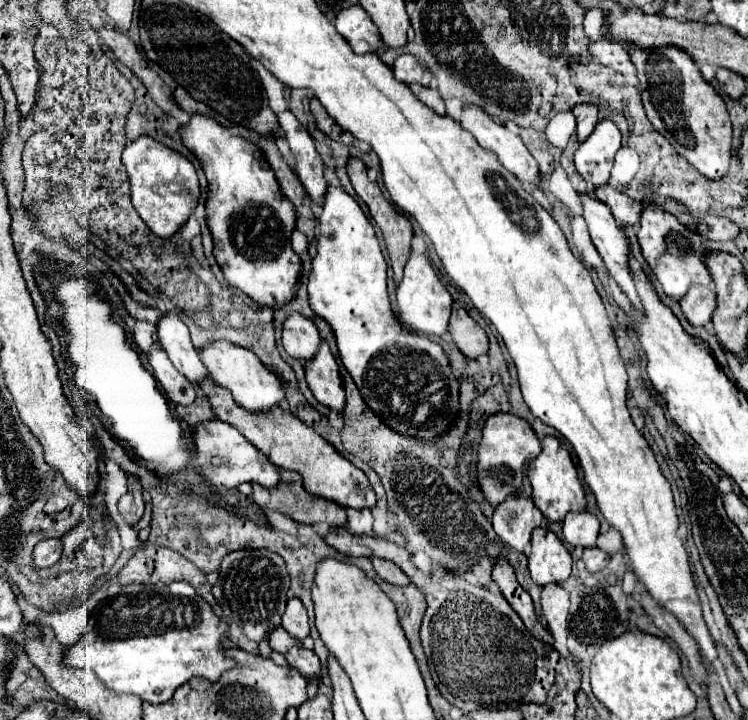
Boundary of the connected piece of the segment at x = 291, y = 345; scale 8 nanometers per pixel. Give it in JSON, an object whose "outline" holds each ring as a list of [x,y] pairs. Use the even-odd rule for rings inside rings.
{"outline":[[[294,311],[284,321],[282,345],[286,353],[294,359],[312,359],[320,345],[320,333],[316,323]]]}

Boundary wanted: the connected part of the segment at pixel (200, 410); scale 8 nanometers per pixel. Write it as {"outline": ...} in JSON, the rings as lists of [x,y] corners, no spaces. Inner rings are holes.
{"outline":[[[200,395],[192,405],[188,405],[188,407],[176,407],[176,413],[178,413],[178,417],[180,419],[184,419],[188,425],[198,425],[198,421],[202,423],[202,421],[212,421],[212,419],[216,419],[216,415],[214,415],[214,411],[212,411],[212,405],[210,405],[210,401],[208,401],[208,397],[206,395]]]}

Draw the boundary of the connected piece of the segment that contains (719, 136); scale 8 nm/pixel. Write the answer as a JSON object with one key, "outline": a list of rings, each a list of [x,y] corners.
{"outline":[[[626,41],[624,45],[638,71],[642,105],[654,129],[666,137],[676,153],[686,157],[688,163],[694,165],[702,175],[708,179],[720,179],[728,171],[732,139],[732,125],[722,97],[700,75],[698,65],[692,61],[692,57],[688,57],[686,51],[674,45],[648,49],[634,45],[632,41]]]}

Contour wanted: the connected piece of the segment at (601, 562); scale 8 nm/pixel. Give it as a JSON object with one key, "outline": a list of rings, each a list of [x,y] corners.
{"outline":[[[586,547],[584,549],[584,555],[582,555],[584,563],[586,563],[586,569],[590,573],[596,573],[596,571],[602,571],[608,563],[610,563],[610,555],[604,553],[602,549],[598,547]]]}

